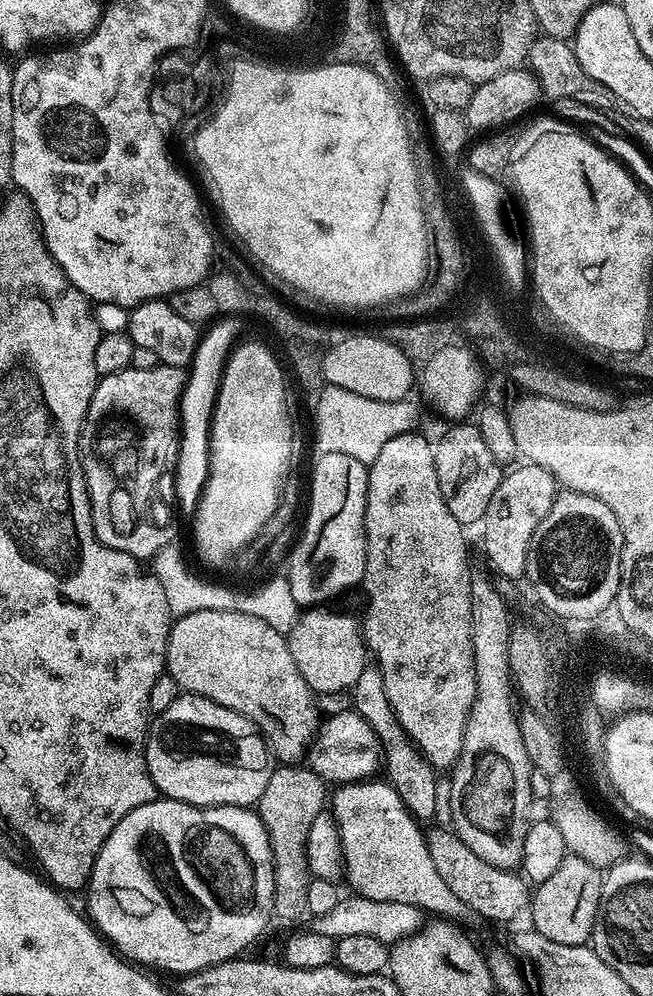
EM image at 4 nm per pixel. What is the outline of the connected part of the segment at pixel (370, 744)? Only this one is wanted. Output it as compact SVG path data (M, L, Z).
M355 710L327 717L321 723L315 740L306 753L307 767L317 772L329 785L359 784L373 779L372 776L382 768L380 739L370 730L370 722Z

